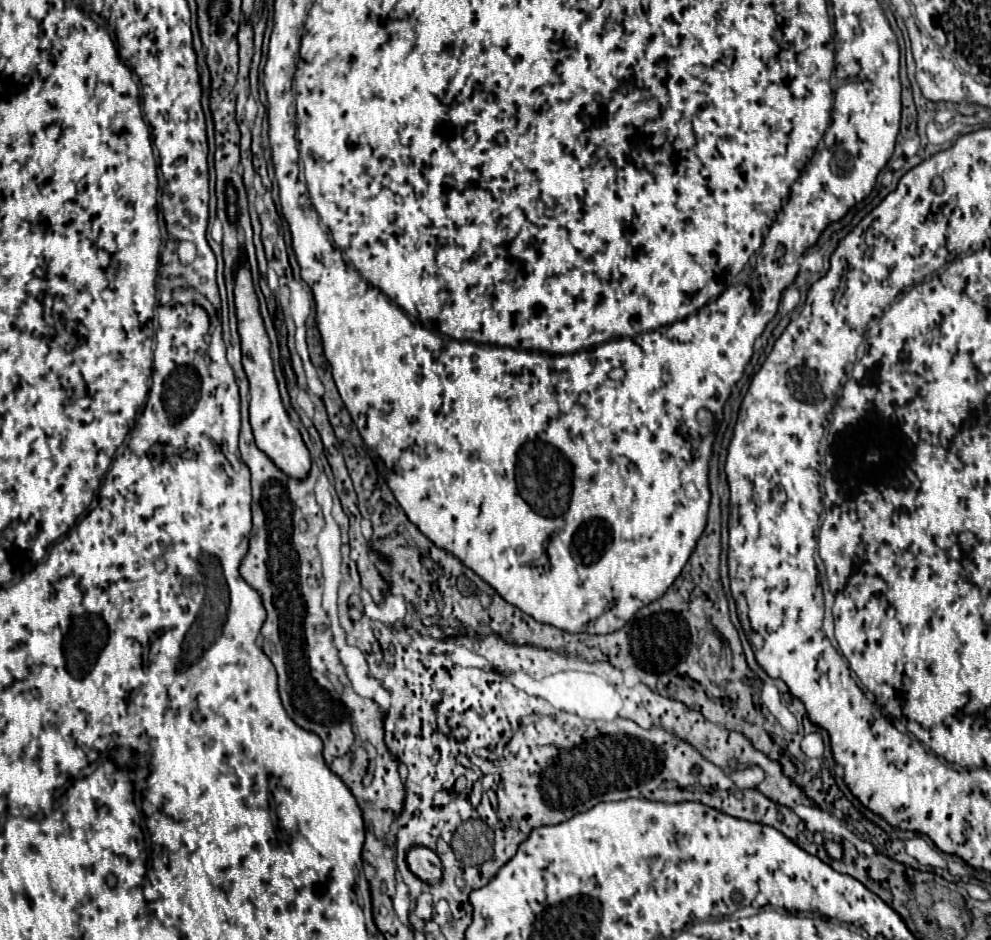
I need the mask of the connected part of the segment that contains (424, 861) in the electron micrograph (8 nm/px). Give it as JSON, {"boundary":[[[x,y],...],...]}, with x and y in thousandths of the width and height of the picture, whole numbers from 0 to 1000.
{"boundary":[[[416,901],[410,910],[410,916],[412,916],[412,922],[414,927],[430,937],[430,939],[442,939],[446,935],[446,918],[442,914],[442,910],[432,903],[432,901]]]}

